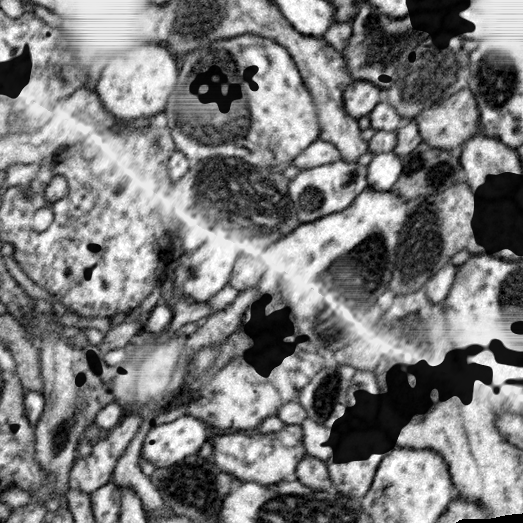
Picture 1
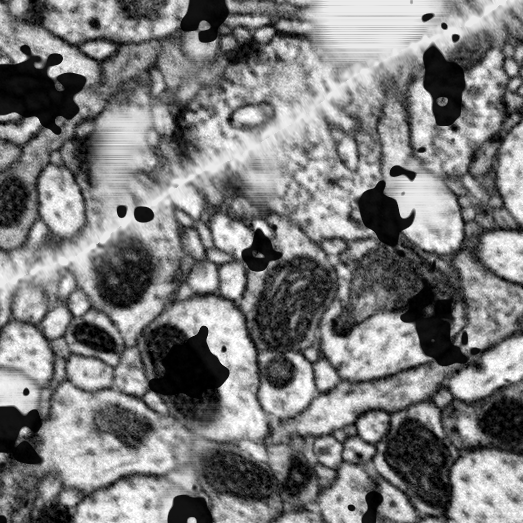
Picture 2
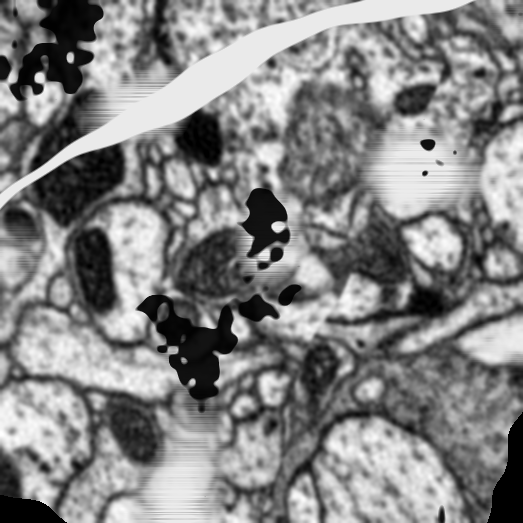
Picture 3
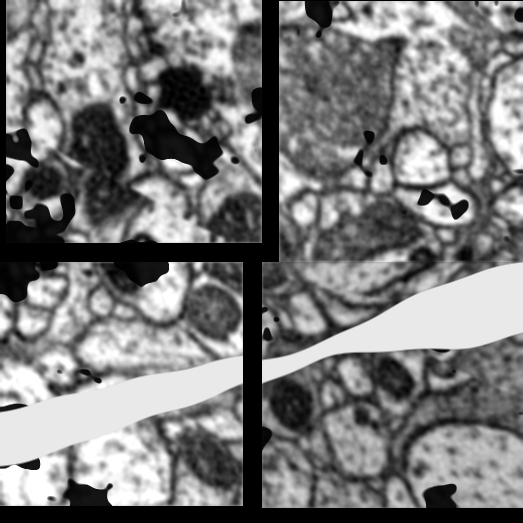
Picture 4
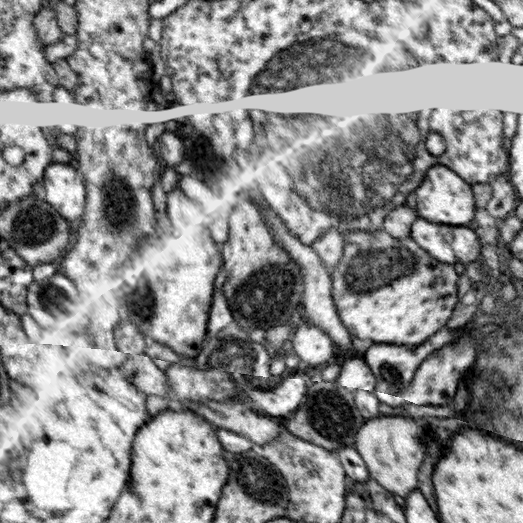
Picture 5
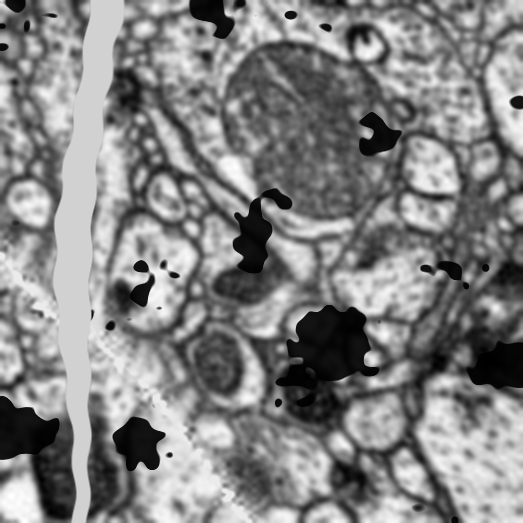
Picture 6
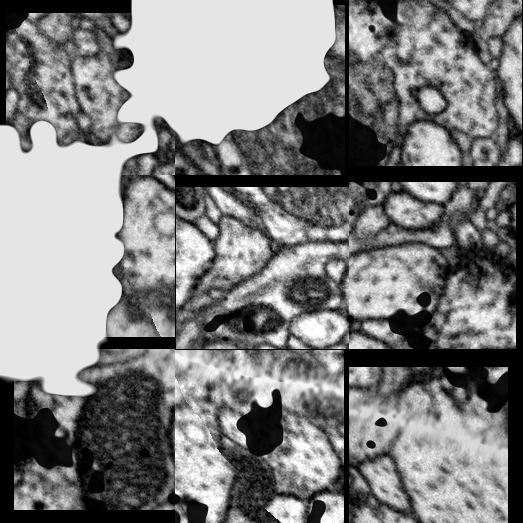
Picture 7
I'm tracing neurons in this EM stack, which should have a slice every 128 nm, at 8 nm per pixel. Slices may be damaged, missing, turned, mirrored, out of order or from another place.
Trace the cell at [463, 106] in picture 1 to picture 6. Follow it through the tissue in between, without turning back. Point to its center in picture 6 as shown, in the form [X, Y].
[376, 423]

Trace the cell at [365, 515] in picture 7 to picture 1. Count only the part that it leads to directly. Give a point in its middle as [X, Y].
[516, 91]

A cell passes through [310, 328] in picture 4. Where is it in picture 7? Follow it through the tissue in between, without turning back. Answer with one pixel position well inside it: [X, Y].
[321, 329]

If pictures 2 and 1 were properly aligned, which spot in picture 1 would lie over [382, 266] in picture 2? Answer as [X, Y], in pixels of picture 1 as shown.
[196, 114]

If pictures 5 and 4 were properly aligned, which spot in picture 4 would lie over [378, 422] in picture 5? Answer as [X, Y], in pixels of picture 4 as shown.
[347, 404]

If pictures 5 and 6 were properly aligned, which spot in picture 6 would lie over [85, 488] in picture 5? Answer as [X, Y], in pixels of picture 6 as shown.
[59, 505]

